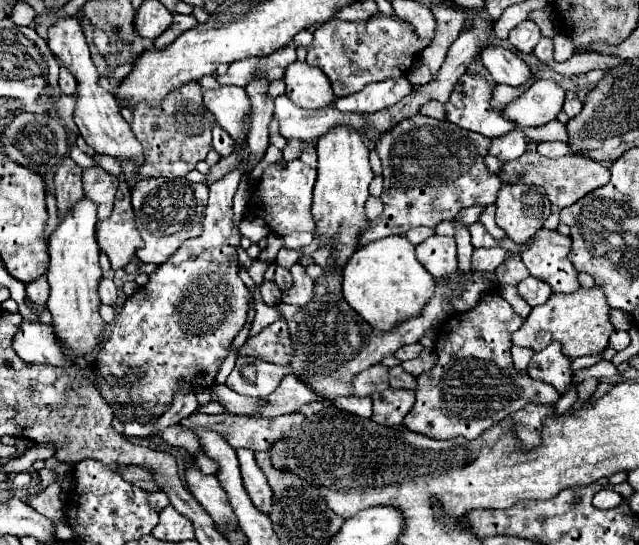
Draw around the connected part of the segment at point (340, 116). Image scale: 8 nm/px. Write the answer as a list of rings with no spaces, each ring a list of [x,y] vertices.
[[[286,95],[274,99],[274,119],[278,121],[278,131],[284,139],[318,139],[322,133],[332,129],[334,125],[352,125],[362,131],[366,119],[362,115],[342,113],[336,107],[322,109],[302,109],[296,107]]]

